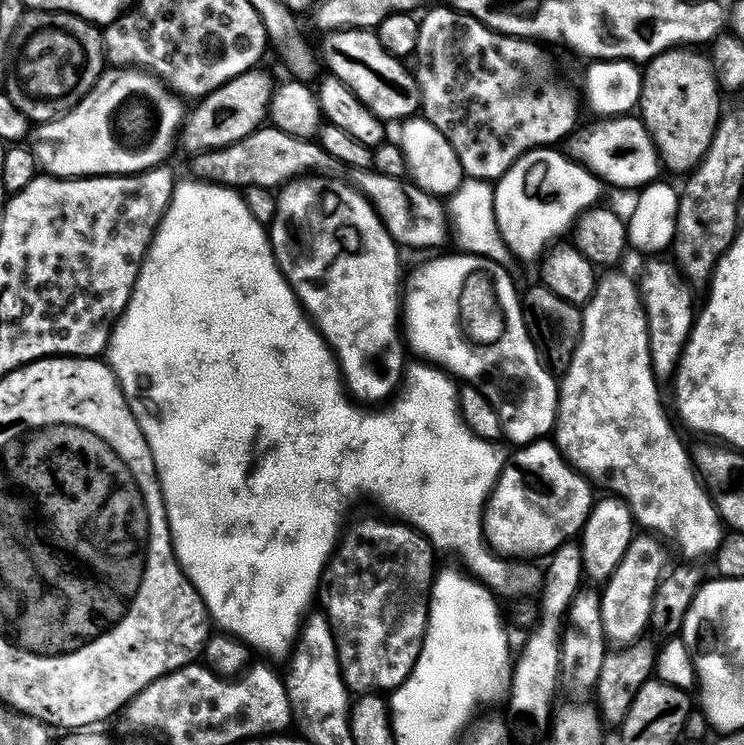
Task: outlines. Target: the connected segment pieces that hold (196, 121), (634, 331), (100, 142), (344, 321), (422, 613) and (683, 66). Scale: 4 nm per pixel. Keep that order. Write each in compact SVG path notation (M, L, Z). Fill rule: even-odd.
M253 70L203 97L195 105L196 110L193 113L191 111L187 117L180 138L185 150L192 152L191 154L199 154L229 148L231 144L237 144L256 132L269 117L273 91L269 78L260 73L260 70Z
M616 274L599 277L596 293L583 309L584 333L574 362L560 384L560 413L554 443L581 476L592 482L608 480L616 491L613 493L628 505L633 521L645 533L655 534L669 545L672 543L688 560L715 557L726 537L726 529L711 493L696 471L693 457L684 449L679 434L664 413L660 388L656 385L658 377L652 366L648 318L637 281L612 275Z
M143 70L108 71L112 72L106 73L96 88L89 87L82 102L65 111L61 120L41 123L41 128L31 133L30 147L36 153L36 163L47 175L61 180L138 176L161 167L167 161L164 159L171 154L174 140L176 144L186 120L186 109L180 105L183 103L155 76ZM128 92L132 92L132 96L140 96L140 100L150 101L150 122L154 126L150 142L128 140L128 128L124 128L124 100L128 100Z
M301 178L279 189L276 218L270 225L272 253L276 255L276 265L288 279L292 293L320 335L328 341L328 347L340 365L347 391L357 401L369 400L372 406L376 406L379 400L391 401L406 376L406 344L402 339L401 249L385 230L379 214L364 193L351 183L340 183L344 182L336 178Z
M360 520L349 532L347 529L322 577L322 608L336 640L344 684L352 694L392 694L403 687L416 669L427 634L433 581L438 575L437 553L421 532L403 522L388 520Z
M688 46L672 48L663 52L653 60L648 61L642 72L640 85L640 103L638 105L639 119L643 120L646 130L652 135L652 141L660 151L663 165L674 172L691 173L710 150L710 142L714 142L714 134L720 125L722 115L722 89L716 78L716 69L707 55L700 50L693 50Z

